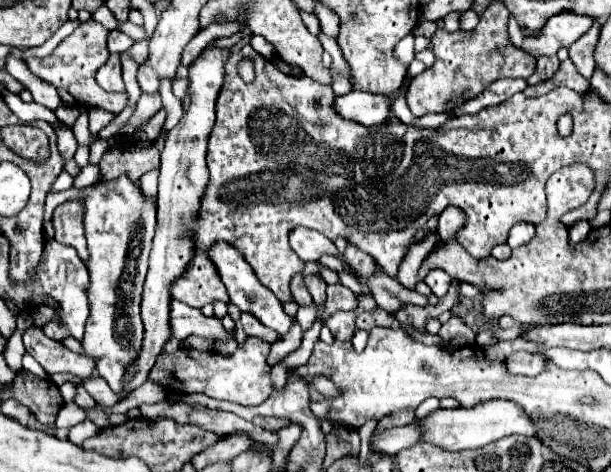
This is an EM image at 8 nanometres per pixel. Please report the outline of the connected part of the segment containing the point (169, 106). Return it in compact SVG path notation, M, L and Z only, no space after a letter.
M163 84L163 88L161 88L159 94L161 94L161 100L163 100L163 108L167 112L167 120L165 120L165 126L163 128L169 132L171 128L177 126L177 122L183 116L183 102L173 96L171 84Z

